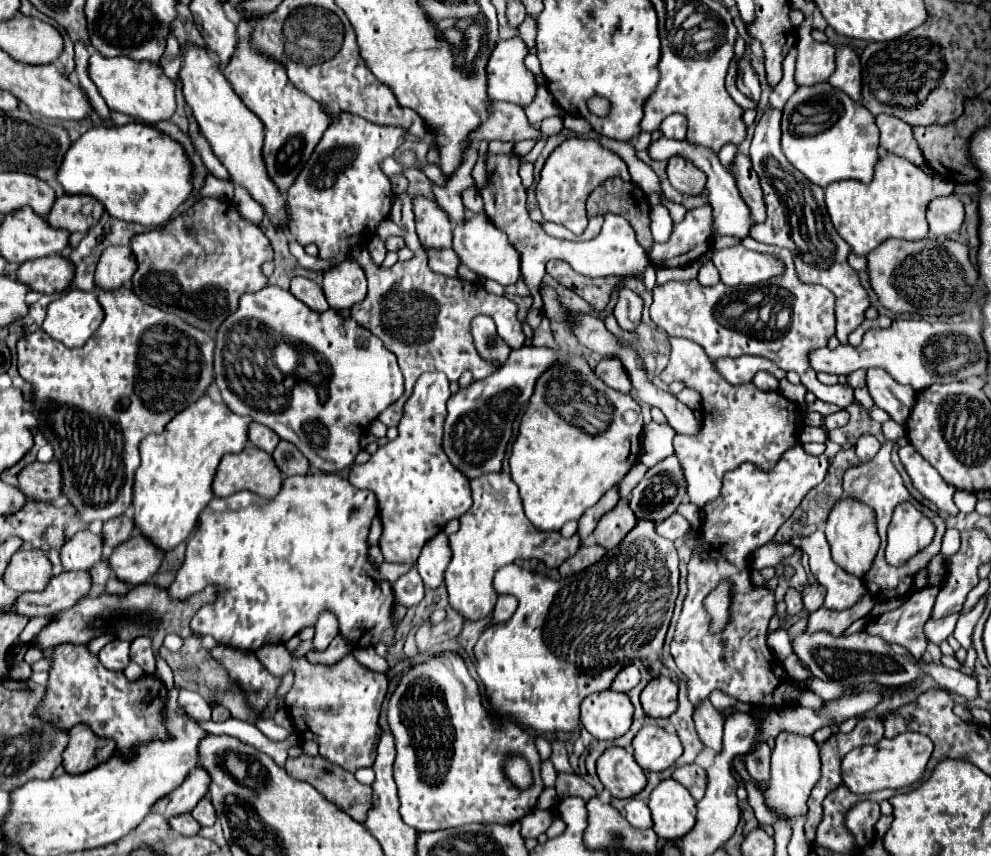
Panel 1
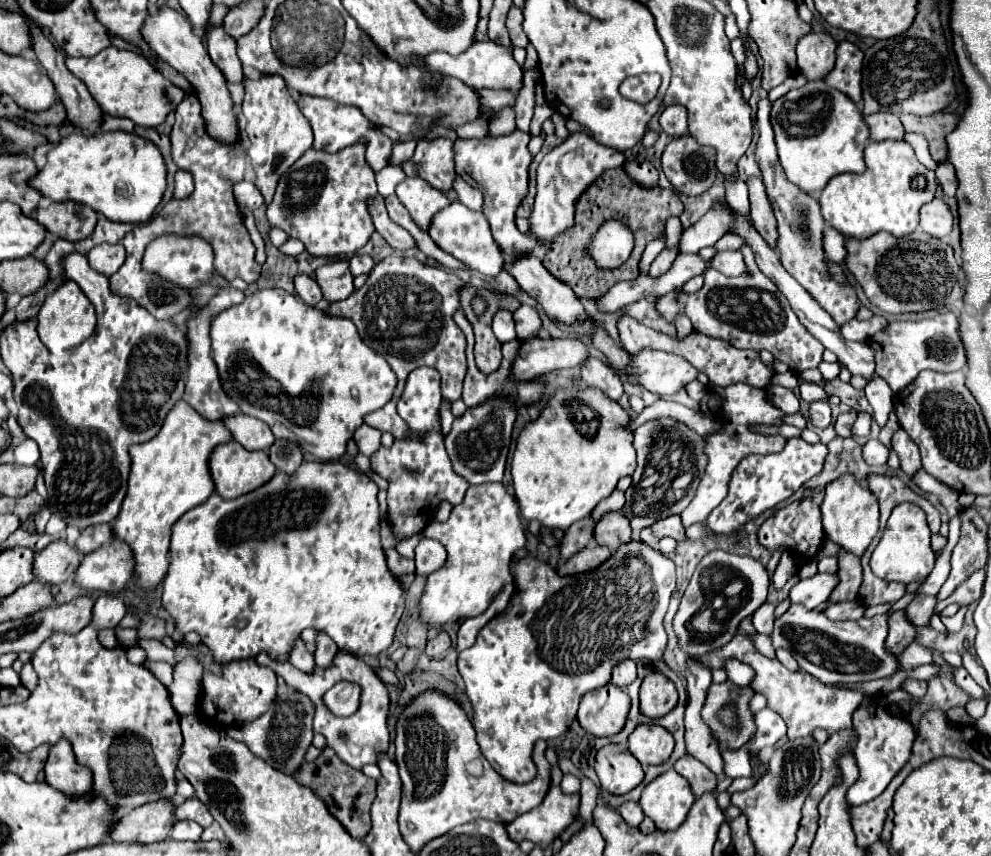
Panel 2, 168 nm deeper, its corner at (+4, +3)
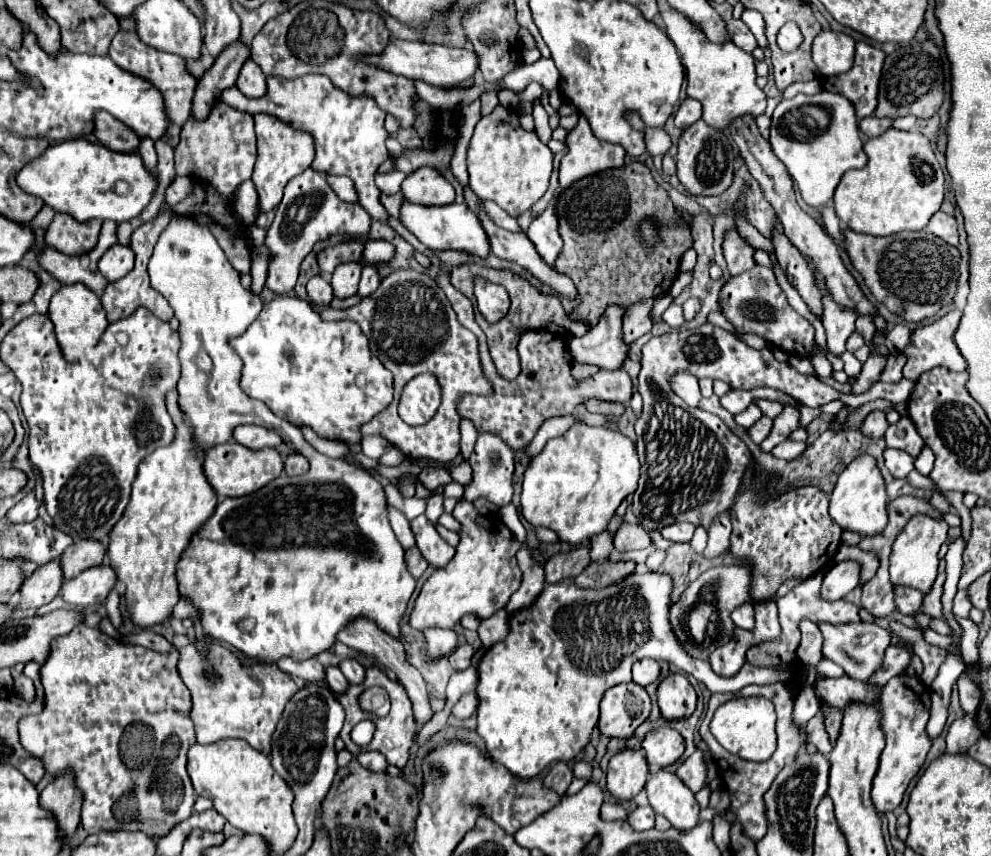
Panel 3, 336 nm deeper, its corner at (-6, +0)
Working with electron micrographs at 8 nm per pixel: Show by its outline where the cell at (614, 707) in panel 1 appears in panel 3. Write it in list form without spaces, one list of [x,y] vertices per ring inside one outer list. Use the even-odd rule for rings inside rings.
[[[636,683],[610,687],[600,701],[598,729],[606,737],[630,737],[650,715],[650,697]]]

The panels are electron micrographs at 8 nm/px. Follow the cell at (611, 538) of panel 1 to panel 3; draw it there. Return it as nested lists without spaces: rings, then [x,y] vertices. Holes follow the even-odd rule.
[[[622,523],[620,529],[614,535],[614,547],[618,551],[646,549],[646,547],[650,547],[650,543],[652,543],[652,539],[644,531],[644,527],[642,525],[634,525],[634,523]]]

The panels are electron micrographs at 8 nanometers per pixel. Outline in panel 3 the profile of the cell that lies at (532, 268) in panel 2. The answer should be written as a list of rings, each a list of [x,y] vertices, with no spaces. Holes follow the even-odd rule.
[[[468,185],[464,187],[464,203],[466,203],[466,205],[468,205],[476,215],[478,215],[478,219],[480,219],[480,223],[482,223],[484,231],[486,231],[486,237],[488,237],[488,241],[490,241],[490,251],[492,251],[494,255],[498,255],[500,259],[516,261],[518,265],[522,265],[524,269],[528,269],[528,271],[530,271],[538,281],[542,281],[542,283],[550,285],[554,291],[562,293],[564,297],[576,299],[576,287],[574,287],[572,279],[570,279],[570,277],[566,277],[566,275],[558,275],[554,269],[550,269],[550,267],[540,259],[540,255],[536,253],[534,245],[530,243],[530,239],[528,239],[524,233],[512,233],[512,231],[506,231],[506,229],[502,229],[502,227],[494,225],[494,223],[492,223],[492,219],[490,219],[490,217],[484,213],[484,209],[482,209],[482,201],[474,195],[474,191],[470,191],[470,187],[468,187]]]

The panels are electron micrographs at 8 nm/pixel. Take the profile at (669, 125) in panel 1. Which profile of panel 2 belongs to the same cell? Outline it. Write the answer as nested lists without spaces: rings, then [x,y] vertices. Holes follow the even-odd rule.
[[[666,106],[664,112],[660,114],[660,126],[662,130],[672,136],[672,138],[680,138],[684,136],[686,130],[686,108],[684,106]]]

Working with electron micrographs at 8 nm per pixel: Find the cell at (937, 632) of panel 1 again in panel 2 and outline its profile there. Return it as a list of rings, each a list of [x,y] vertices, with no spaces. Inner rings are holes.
[[[918,596],[906,608],[908,618],[914,626],[930,626],[930,618],[936,614],[936,598],[934,596]]]

